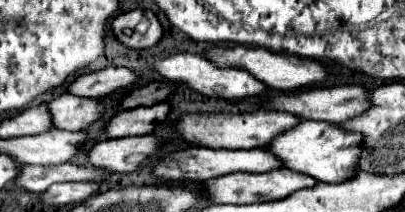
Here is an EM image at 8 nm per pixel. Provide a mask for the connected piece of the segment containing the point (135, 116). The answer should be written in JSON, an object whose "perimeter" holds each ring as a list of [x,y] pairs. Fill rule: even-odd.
{"perimeter":[[[153,104],[149,108],[133,108],[115,114],[103,128],[107,138],[123,138],[123,136],[143,136],[153,132],[159,122],[165,122],[169,114],[169,104]]]}

